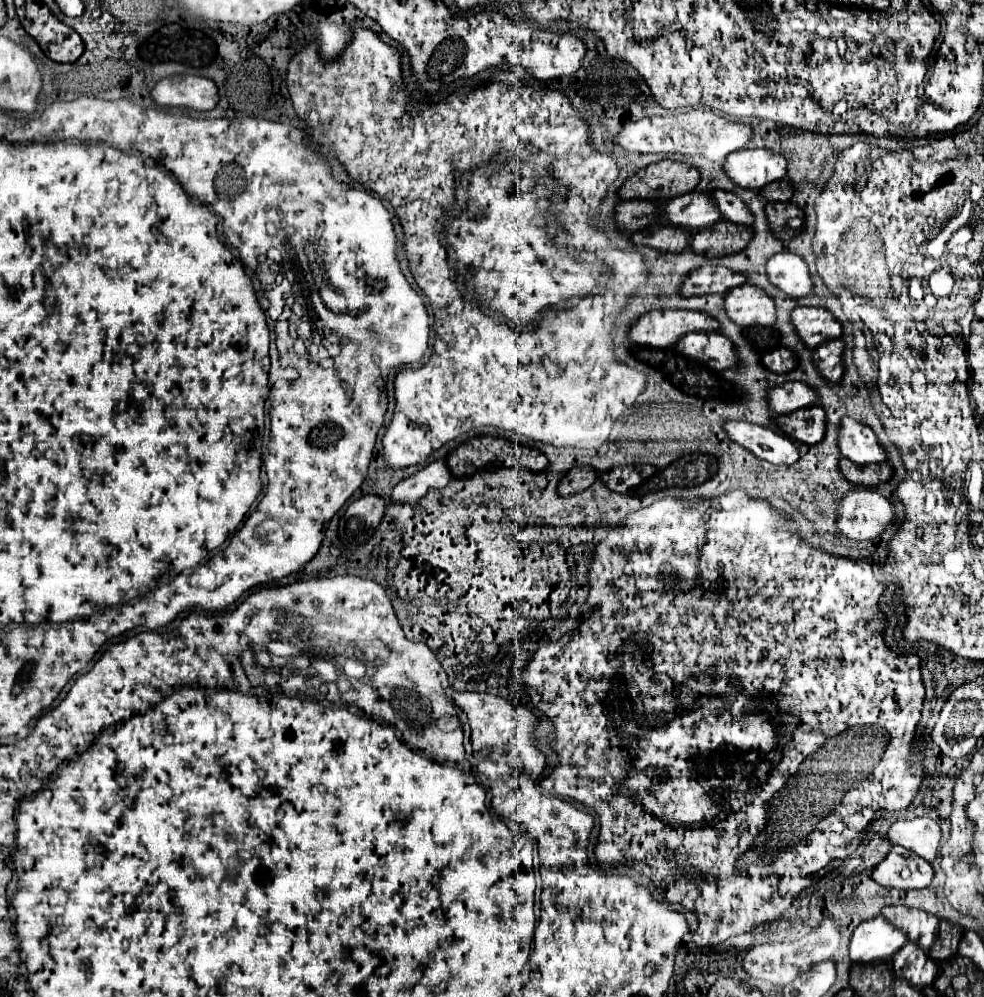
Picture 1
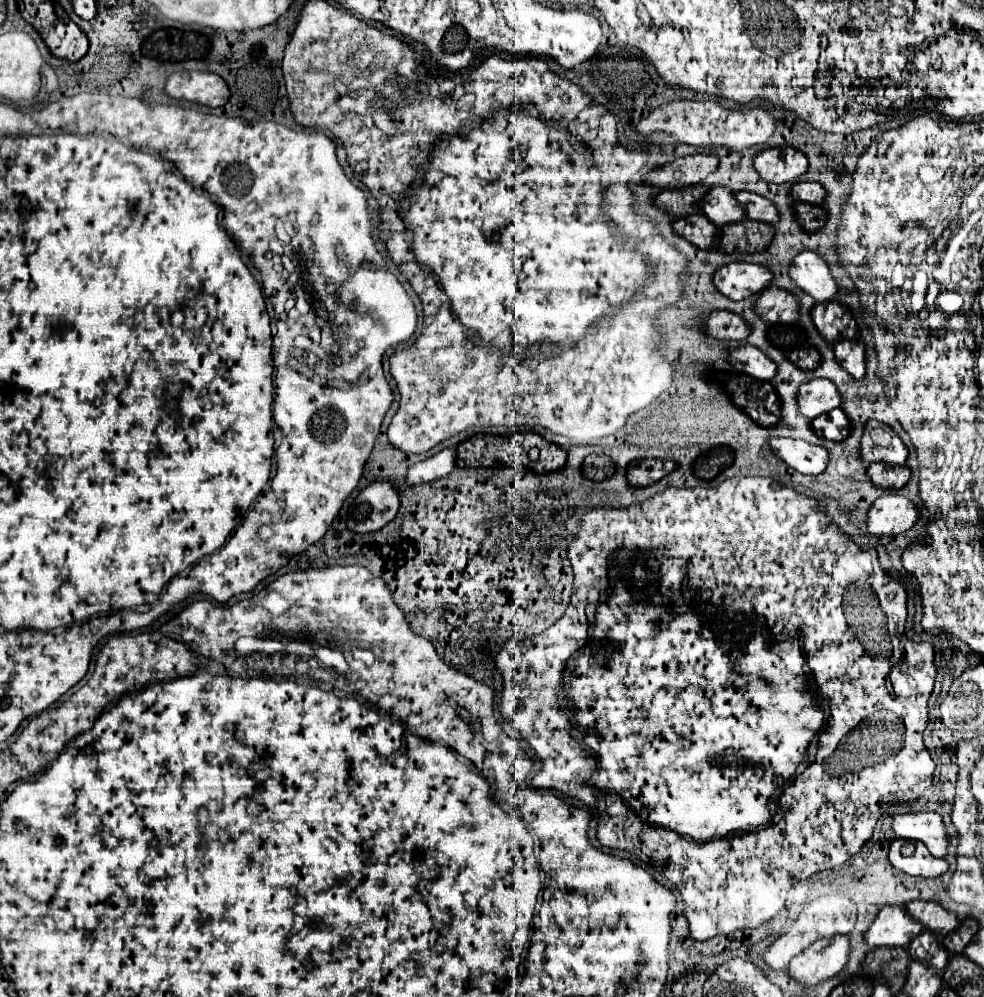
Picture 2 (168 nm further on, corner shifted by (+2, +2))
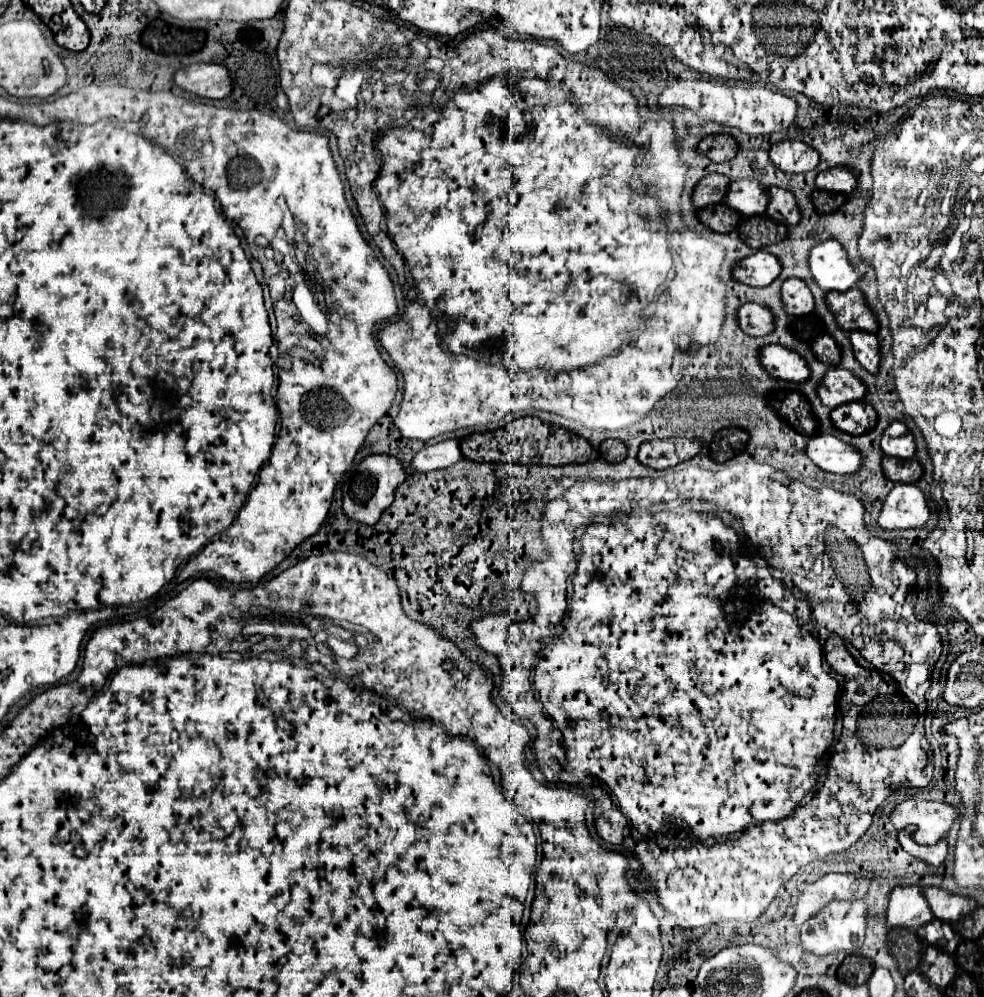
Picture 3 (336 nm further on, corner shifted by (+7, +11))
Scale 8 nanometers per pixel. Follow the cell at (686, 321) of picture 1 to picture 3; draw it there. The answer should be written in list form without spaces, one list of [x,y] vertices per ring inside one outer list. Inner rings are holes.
[[[743,304],[739,308],[739,326],[749,336],[765,336],[775,328],[775,314],[761,304]]]

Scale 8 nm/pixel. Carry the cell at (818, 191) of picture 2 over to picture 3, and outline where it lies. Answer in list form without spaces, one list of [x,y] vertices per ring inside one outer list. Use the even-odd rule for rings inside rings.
[[[837,166],[837,168],[825,170],[817,176],[817,188],[829,190],[829,192],[851,194],[857,188],[857,176],[849,168]]]

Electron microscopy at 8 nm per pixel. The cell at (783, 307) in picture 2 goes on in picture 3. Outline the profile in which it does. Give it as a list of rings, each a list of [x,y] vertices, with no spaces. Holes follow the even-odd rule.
[[[799,278],[785,280],[781,294],[783,294],[783,304],[785,304],[787,312],[793,316],[805,316],[805,314],[813,312],[813,308],[815,308],[815,300],[813,300],[811,290]]]

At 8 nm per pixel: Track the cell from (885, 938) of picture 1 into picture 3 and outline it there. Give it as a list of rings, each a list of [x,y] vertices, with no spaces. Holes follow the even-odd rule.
[[[897,886],[889,896],[887,924],[891,928],[921,928],[933,920],[933,912],[923,896],[921,886]]]

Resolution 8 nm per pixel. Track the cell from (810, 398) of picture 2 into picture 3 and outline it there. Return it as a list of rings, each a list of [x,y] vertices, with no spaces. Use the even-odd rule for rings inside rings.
[[[831,368],[819,384],[819,396],[829,408],[837,408],[849,402],[861,402],[867,398],[865,382],[845,368]]]

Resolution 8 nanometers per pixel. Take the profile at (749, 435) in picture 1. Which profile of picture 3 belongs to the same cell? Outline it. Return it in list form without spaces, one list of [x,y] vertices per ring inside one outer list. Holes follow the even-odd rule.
[[[829,434],[811,436],[807,440],[805,452],[825,472],[853,474],[859,472],[863,466],[863,456],[857,448]]]

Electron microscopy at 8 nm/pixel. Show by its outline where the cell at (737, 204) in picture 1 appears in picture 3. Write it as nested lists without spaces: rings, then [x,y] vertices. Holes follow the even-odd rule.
[[[773,186],[771,188],[771,200],[767,206],[767,216],[771,216],[773,220],[777,220],[781,224],[787,224],[787,226],[799,224],[801,212],[799,212],[795,196],[783,188]]]

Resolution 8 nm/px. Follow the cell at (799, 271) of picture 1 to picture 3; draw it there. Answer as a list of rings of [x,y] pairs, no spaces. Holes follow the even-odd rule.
[[[825,240],[817,244],[809,256],[809,268],[823,290],[845,292],[861,280],[849,262],[845,248],[837,240]]]

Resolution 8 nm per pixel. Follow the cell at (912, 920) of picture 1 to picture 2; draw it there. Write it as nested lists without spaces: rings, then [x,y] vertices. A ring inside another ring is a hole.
[[[910,901],[904,905],[908,915],[922,923],[924,929],[934,933],[936,937],[946,937],[958,927],[958,917],[946,909],[942,909],[934,901]]]

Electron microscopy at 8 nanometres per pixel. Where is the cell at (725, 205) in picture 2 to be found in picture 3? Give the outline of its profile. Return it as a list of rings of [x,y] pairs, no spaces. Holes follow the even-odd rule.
[[[735,180],[731,182],[731,192],[725,202],[745,218],[761,216],[767,210],[767,194],[769,188],[757,180]]]

